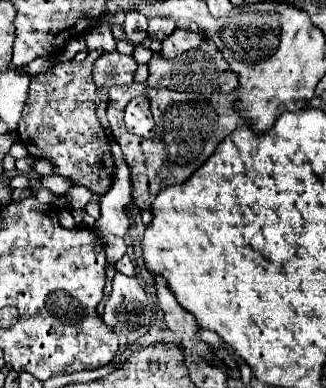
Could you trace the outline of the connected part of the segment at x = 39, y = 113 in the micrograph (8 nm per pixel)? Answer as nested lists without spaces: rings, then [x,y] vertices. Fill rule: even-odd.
[[[88,52],[88,58],[84,62],[72,62],[72,60],[58,62],[52,68],[48,68],[46,72],[32,76],[28,100],[22,110],[22,120],[18,124],[18,136],[34,158],[46,158],[46,160],[54,162],[54,166],[56,166],[54,174],[68,176],[74,180],[74,184],[84,184],[92,192],[104,194],[104,192],[108,192],[108,188],[112,184],[114,164],[112,164],[112,152],[110,152],[108,138],[96,118],[96,84],[92,80],[94,60],[96,58],[90,56],[90,52]]]

